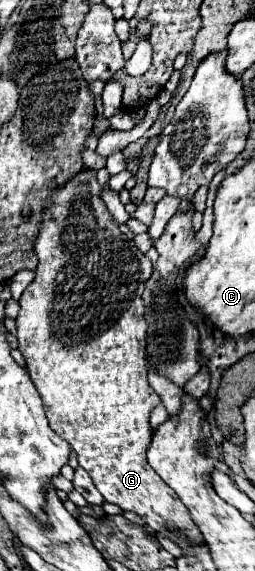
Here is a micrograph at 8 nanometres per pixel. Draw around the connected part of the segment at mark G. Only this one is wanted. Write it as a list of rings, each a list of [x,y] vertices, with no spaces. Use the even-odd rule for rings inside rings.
[[[84,168],[64,186],[50,192],[46,206],[42,208],[34,252],[40,262],[34,280],[20,298],[16,330],[18,350],[22,352],[28,374],[42,396],[50,428],[72,446],[78,454],[80,466],[90,474],[106,502],[120,506],[124,512],[142,516],[150,528],[176,542],[184,554],[200,548],[204,538],[196,522],[190,518],[188,508],[146,462],[146,450],[152,438],[150,412],[160,404],[160,396],[148,384],[144,354],[146,322],[142,292],[144,282],[152,274],[152,262],[118,230],[118,224],[108,214],[100,198],[96,170]]]

